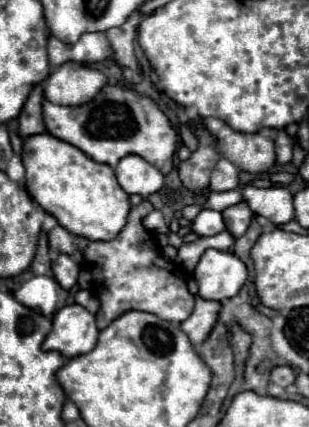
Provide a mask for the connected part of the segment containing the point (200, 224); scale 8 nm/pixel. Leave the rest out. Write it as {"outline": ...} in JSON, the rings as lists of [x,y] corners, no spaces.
{"outline":[[[201,210],[193,222],[181,218],[179,224],[191,228],[191,232],[197,236],[215,236],[225,230],[221,212],[215,212],[215,210]]]}

